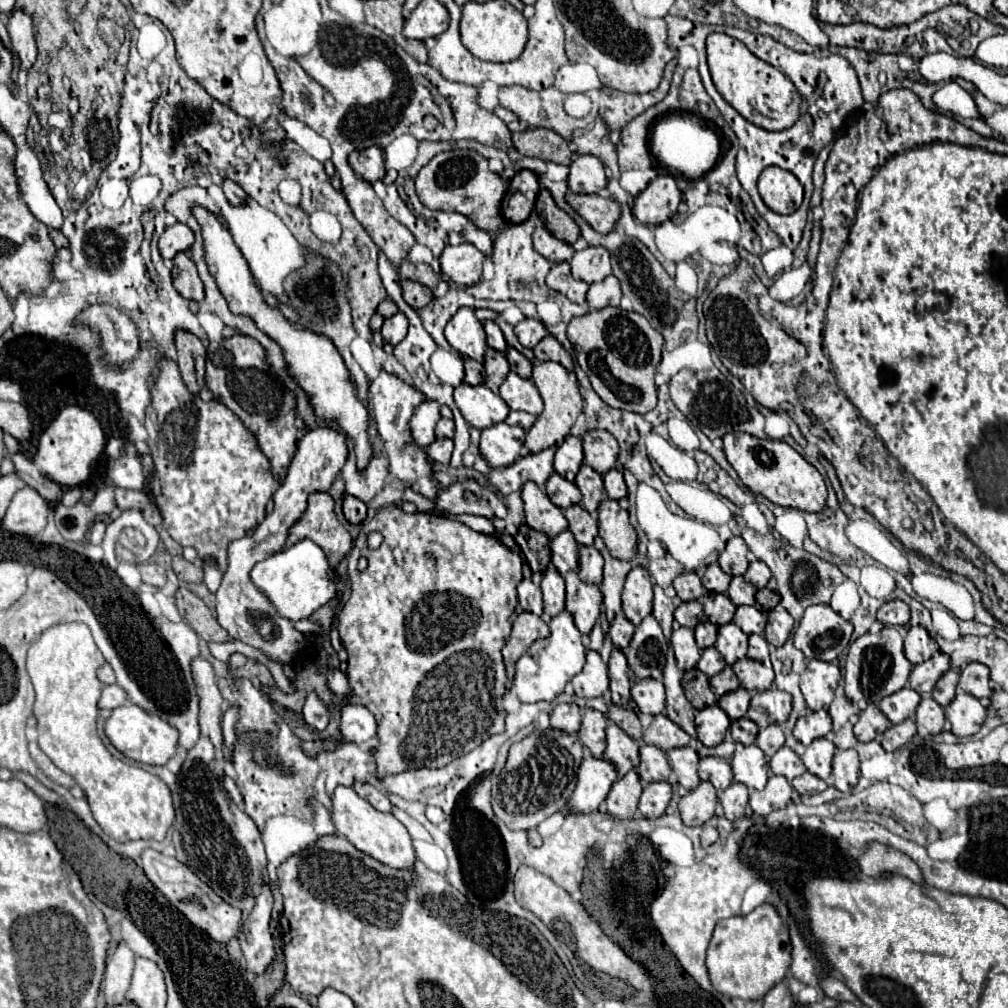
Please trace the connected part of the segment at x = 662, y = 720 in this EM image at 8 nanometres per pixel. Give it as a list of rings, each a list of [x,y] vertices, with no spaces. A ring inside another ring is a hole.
[[[658,714],[654,716],[652,724],[644,730],[644,742],[668,752],[672,748],[688,746],[690,736],[680,726],[676,726],[670,718],[666,718],[664,714]]]

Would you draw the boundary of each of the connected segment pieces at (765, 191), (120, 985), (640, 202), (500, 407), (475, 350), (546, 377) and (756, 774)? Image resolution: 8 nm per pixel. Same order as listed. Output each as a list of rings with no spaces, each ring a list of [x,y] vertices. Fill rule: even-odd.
[[[770,166],[760,174],[758,190],[766,206],[778,214],[792,214],[802,204],[804,196],[800,180],[778,166]]]
[[[120,942],[112,956],[106,960],[106,974],[104,974],[104,994],[106,1004],[120,1004],[126,1000],[126,992],[130,986],[134,968],[134,952],[126,946],[126,942]]]
[[[668,174],[652,180],[646,190],[634,200],[632,212],[642,224],[662,224],[670,220],[682,202],[682,192],[676,186],[676,180]]]
[[[466,382],[460,384],[454,390],[454,402],[460,408],[462,416],[466,418],[466,422],[478,430],[504,422],[510,412],[508,404],[484,384],[480,386],[470,386]]]
[[[460,308],[448,322],[444,334],[450,346],[458,350],[462,356],[472,358],[476,362],[484,360],[486,332],[472,308]]]
[[[540,362],[540,364],[536,364],[532,380],[534,380],[536,388],[538,388],[542,400],[544,400],[544,412],[538,416],[534,426],[528,430],[524,444],[528,446],[530,452],[540,452],[548,446],[560,444],[570,434],[570,428],[576,424],[576,418],[582,412],[584,400],[580,396],[574,372],[568,372],[558,362]]]
[[[736,744],[732,754],[732,772],[736,782],[752,790],[762,790],[768,782],[768,762],[764,752],[756,744]]]

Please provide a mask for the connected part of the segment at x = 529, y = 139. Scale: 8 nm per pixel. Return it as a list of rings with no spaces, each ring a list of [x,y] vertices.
[[[528,128],[524,132],[512,132],[512,142],[516,150],[524,156],[536,156],[546,162],[556,162],[566,166],[572,162],[570,144],[554,130]]]

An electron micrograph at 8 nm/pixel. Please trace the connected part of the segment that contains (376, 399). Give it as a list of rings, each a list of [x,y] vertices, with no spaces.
[[[380,370],[380,374],[374,380],[370,380],[368,392],[372,394],[372,412],[374,412],[374,418],[378,424],[380,438],[384,442],[384,450],[390,458],[390,472],[396,478],[408,482],[414,492],[418,492],[426,498],[434,498],[438,490],[432,480],[430,458],[424,454],[426,448],[418,448],[410,442],[410,430],[408,430],[408,420],[410,420],[414,408],[420,406],[422,402],[426,402],[424,394],[420,394],[414,386],[406,384],[404,380],[400,380],[398,376],[394,376],[386,370]]]

